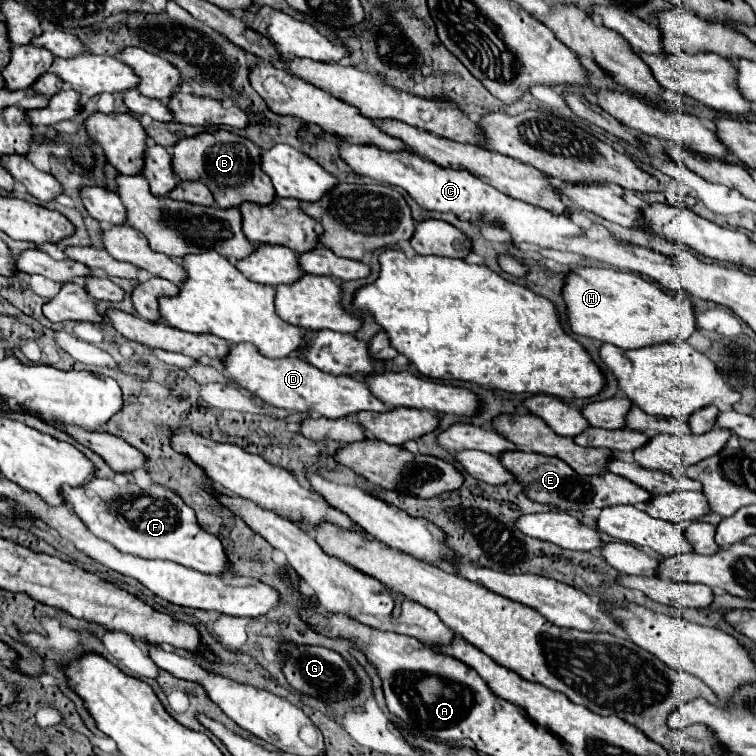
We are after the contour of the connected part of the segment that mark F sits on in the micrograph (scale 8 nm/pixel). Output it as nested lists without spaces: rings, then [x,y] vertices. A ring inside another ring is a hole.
[[[92,478],[80,488],[64,486],[60,496],[94,536],[114,544],[120,552],[154,560],[174,560],[206,574],[226,572],[226,554],[222,554],[218,538],[200,528],[194,510],[168,486],[150,484],[142,490],[134,482],[116,486],[114,480]]]

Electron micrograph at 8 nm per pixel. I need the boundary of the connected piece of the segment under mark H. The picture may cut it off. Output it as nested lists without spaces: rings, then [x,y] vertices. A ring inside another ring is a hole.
[[[578,268],[568,274],[562,294],[568,306],[568,324],[574,334],[596,338],[624,350],[686,342],[690,334],[696,332],[696,316],[690,296],[660,290],[640,274],[614,268]]]

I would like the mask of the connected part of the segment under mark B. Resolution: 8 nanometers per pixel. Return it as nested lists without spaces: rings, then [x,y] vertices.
[[[228,130],[204,132],[194,138],[180,140],[174,148],[174,174],[178,180],[200,180],[212,192],[218,208],[238,208],[244,202],[270,204],[276,198],[270,178],[262,170],[262,150],[248,138],[236,136]]]

